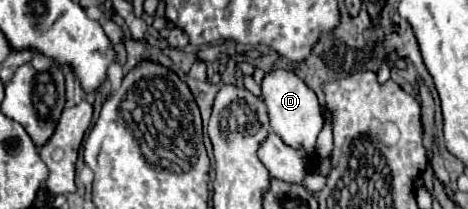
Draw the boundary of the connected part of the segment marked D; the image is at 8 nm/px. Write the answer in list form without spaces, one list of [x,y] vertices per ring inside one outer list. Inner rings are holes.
[[[274,71],[268,73],[262,81],[262,97],[268,107],[272,131],[292,149],[304,153],[310,159],[316,157],[316,137],[324,127],[324,119],[314,91],[292,71]]]

